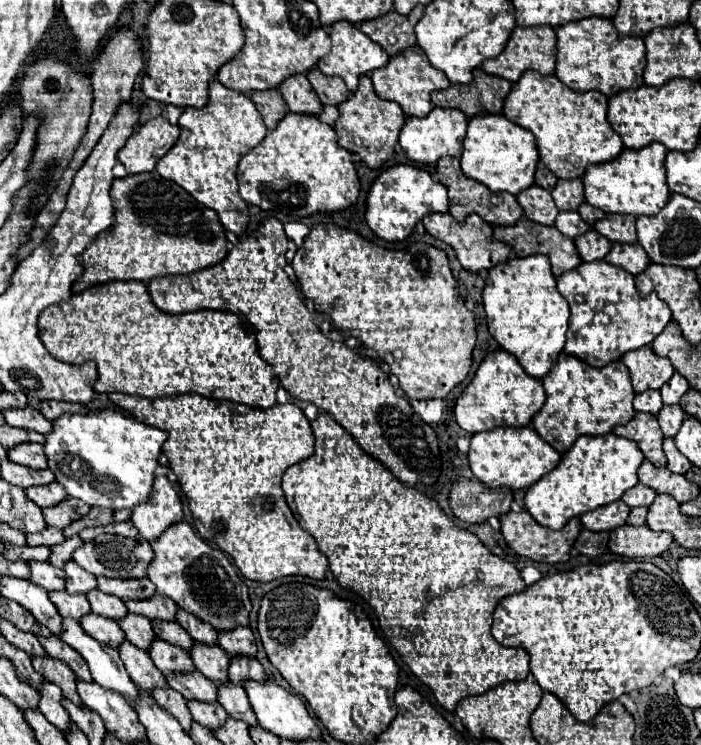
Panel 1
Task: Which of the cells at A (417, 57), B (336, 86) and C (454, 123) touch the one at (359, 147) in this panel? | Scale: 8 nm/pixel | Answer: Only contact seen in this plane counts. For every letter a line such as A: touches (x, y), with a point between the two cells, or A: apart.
A: touches (384, 98)
B: touches (344, 99)
C: touches (400, 130)

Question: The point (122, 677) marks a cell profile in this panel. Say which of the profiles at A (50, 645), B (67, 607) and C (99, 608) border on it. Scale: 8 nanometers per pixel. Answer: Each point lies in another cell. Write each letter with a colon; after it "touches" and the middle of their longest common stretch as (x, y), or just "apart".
A: touches (79, 654)
B: touches (71, 618)
C: apart

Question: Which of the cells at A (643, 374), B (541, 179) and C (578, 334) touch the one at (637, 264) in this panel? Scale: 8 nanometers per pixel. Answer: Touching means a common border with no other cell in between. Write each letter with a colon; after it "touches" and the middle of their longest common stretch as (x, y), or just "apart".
A: apart
B: apart
C: touches (619, 266)

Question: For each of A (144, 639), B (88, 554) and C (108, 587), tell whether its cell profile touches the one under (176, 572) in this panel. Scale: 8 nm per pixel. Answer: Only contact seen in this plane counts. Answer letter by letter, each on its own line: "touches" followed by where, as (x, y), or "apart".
A: apart
B: touches (152, 560)
C: touches (152, 583)

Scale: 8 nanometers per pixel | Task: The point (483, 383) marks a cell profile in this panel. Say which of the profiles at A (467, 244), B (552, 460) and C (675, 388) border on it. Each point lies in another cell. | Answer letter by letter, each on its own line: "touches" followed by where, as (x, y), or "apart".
A: apart
B: touches (498, 426)
C: apart

